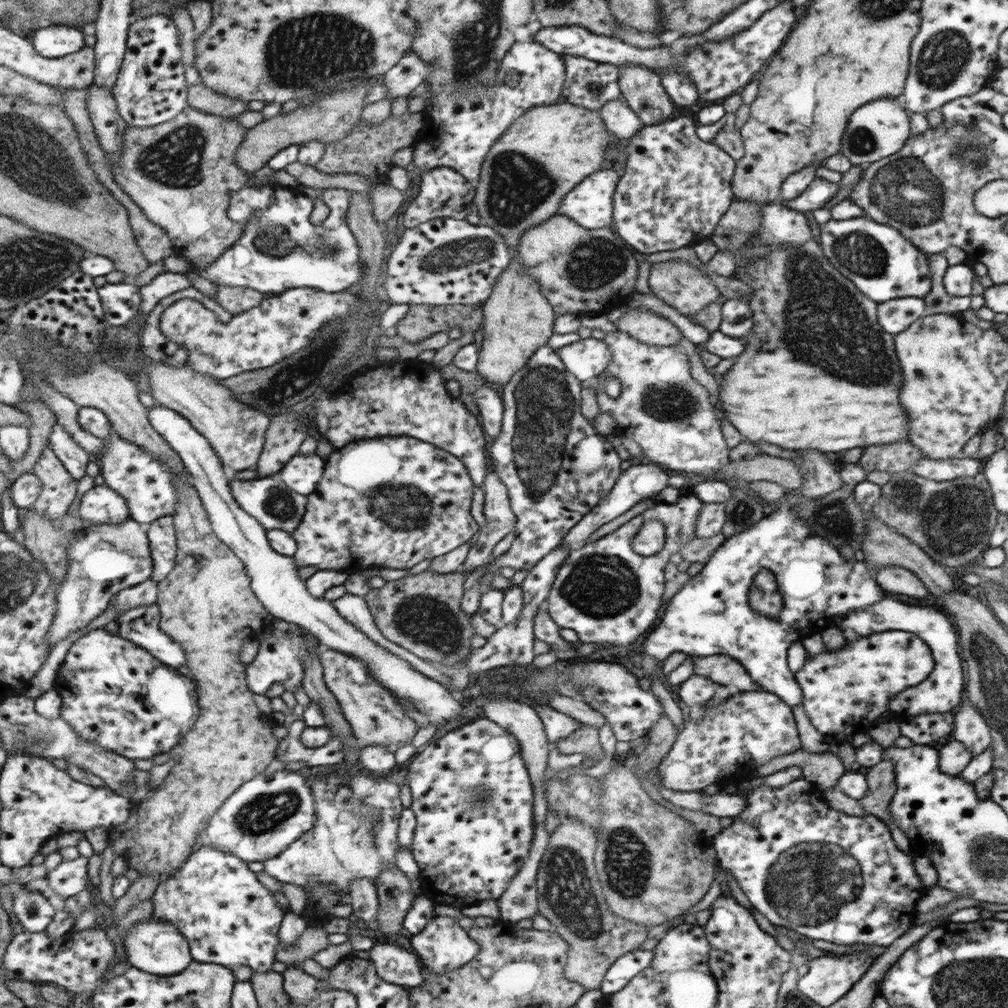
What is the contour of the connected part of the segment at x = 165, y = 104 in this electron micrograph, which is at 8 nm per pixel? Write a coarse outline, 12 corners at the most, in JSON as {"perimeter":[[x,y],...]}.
{"perimeter":[[132,23],[113,90],[131,127],[188,108],[181,32]]}

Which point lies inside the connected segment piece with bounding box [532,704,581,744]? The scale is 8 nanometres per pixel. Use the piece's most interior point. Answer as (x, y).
(556, 725)

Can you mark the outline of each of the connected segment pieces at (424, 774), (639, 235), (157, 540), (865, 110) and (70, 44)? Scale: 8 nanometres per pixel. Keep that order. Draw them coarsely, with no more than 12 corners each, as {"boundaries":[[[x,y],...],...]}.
{"boundaries":[[[483,717],[405,782],[422,894],[496,900],[536,835],[520,742]],[[689,117],[625,143],[611,227],[639,255],[693,247],[735,161]],[[173,515],[146,528],[155,564],[159,584],[177,566]],[[896,98],[857,108],[841,154],[867,165],[895,154],[911,138]],[[53,24],[30,38],[41,56],[58,59],[85,46],[78,27]]]}

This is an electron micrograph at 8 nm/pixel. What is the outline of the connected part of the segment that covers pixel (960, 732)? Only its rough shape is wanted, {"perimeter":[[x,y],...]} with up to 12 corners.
{"perimeter":[[969,700],[953,713],[953,740],[972,758],[991,742],[991,727]]}

